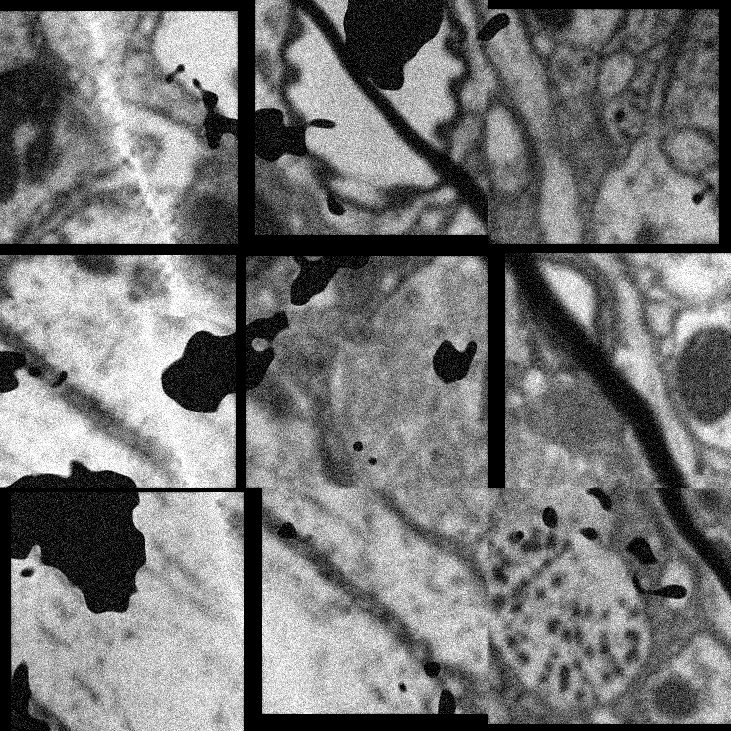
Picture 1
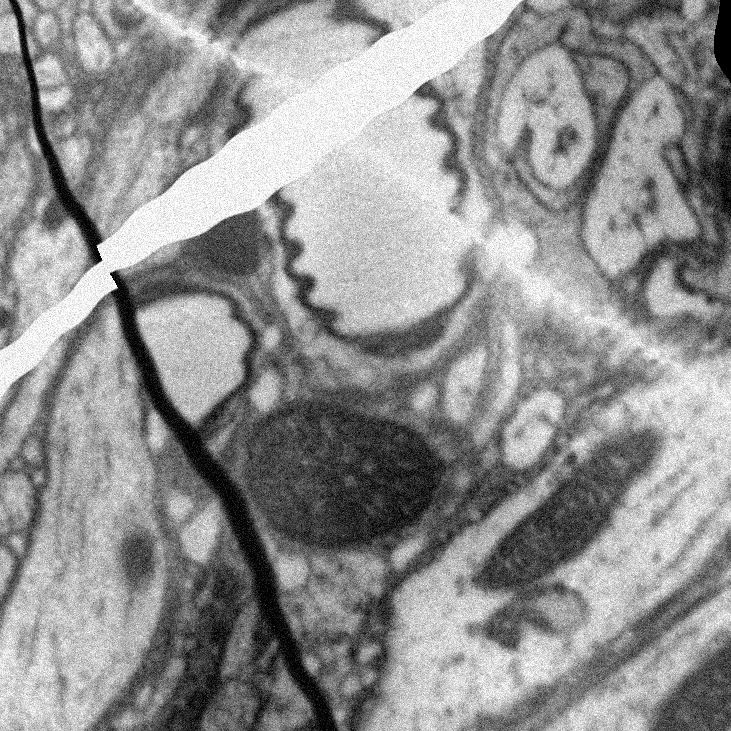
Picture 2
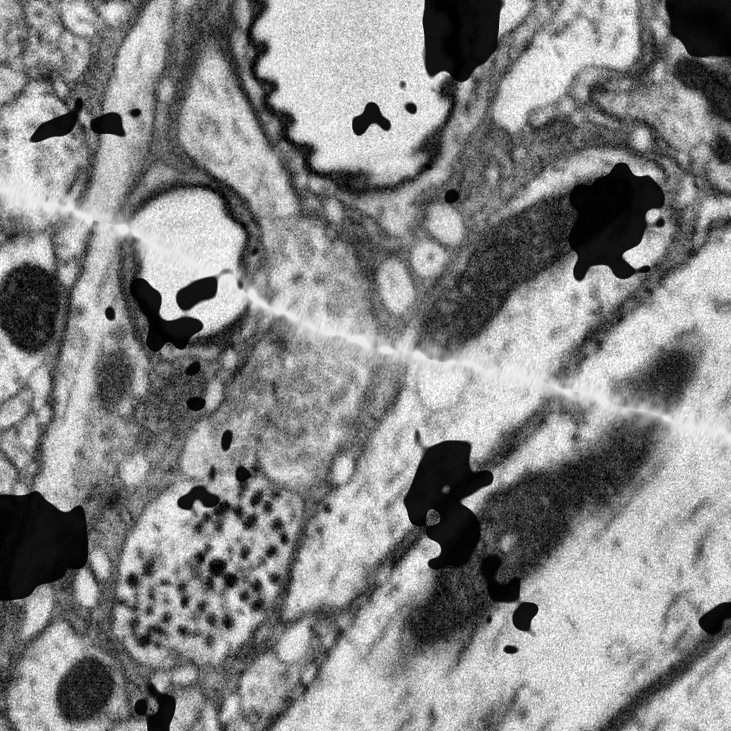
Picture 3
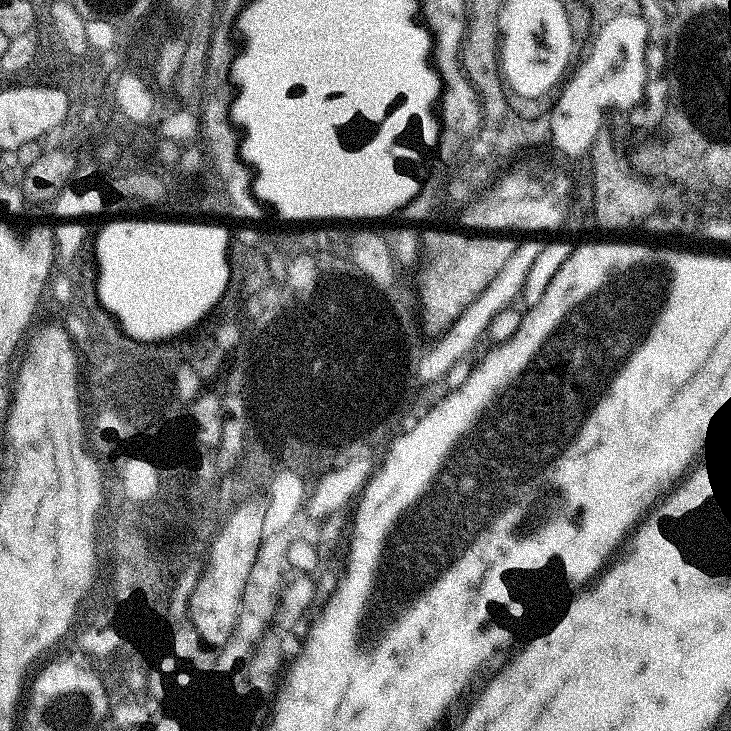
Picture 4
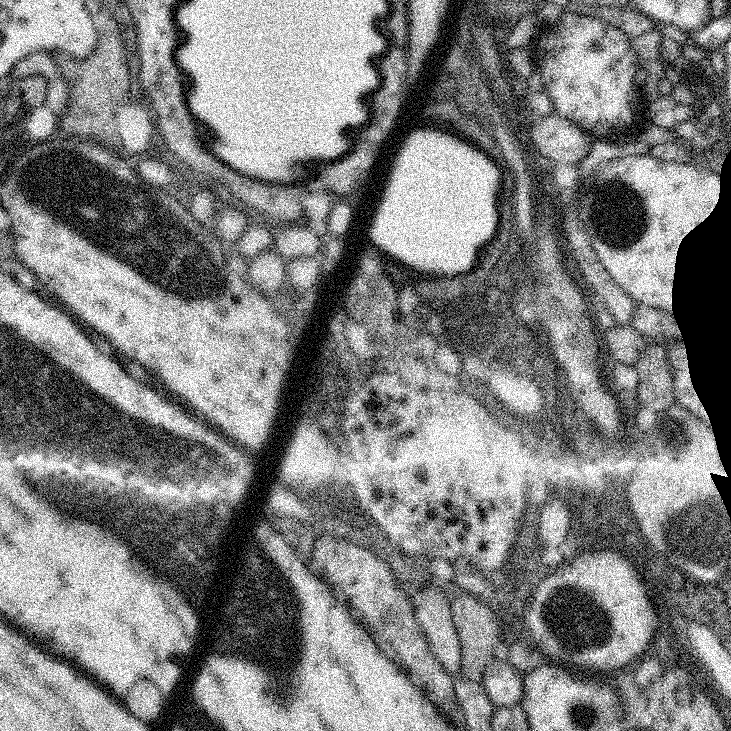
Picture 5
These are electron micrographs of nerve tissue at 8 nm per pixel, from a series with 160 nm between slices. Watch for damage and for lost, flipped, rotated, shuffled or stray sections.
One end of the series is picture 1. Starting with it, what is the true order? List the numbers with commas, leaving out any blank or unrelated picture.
1, 3, 5, 4, 2

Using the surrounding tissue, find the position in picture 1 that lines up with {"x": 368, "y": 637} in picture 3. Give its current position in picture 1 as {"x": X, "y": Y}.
{"x": 399, "y": 663}

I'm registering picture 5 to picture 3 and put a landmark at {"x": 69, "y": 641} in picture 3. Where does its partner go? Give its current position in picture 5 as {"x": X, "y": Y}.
{"x": 598, "y": 555}

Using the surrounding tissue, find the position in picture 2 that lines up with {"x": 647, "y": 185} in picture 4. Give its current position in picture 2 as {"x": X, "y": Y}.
{"x": 671, "y": 279}

